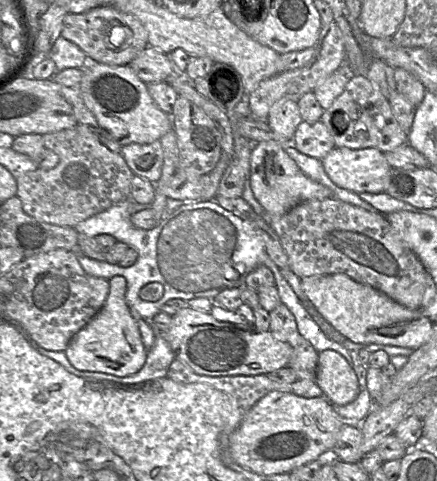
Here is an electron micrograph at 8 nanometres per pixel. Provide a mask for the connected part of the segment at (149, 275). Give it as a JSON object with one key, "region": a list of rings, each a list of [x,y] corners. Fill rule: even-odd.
{"region":[[[215,199],[199,202],[184,202],[182,206],[173,212],[165,212],[159,223],[152,229],[144,230],[137,228],[131,222],[130,202],[124,200],[107,210],[100,212],[78,223],[75,230],[78,234],[96,237],[99,234],[110,234],[117,241],[126,243],[135,248],[138,253],[136,262],[129,267],[119,264],[110,264],[98,261],[86,255],[78,254],[78,261],[83,270],[94,277],[110,280],[114,276],[123,276],[126,279],[125,300],[129,308],[135,309],[140,316],[153,327],[153,317],[161,311],[161,306],[170,299],[190,300],[193,298],[213,299],[221,291],[231,288],[246,286],[246,276],[260,265],[268,267],[272,272],[277,272],[281,280],[285,280],[282,270],[269,257],[266,252],[264,241],[253,228],[240,217],[224,209]],[[156,282],[163,287],[163,294],[157,301],[147,301],[140,297],[139,292],[146,284]]]}

